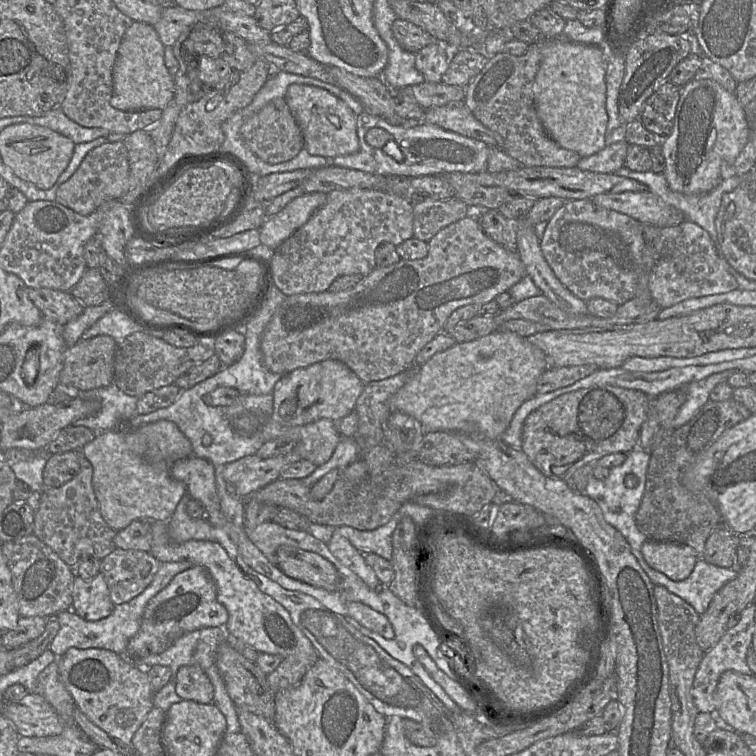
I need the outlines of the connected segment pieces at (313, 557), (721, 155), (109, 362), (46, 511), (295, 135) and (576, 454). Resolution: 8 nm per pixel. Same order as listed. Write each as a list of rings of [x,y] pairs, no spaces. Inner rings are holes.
[[[290,545],[276,551],[277,566],[289,577],[328,591],[342,588],[342,575],[323,556]]]
[[[692,79],[681,87],[680,98],[674,117],[672,133],[662,139],[661,146],[665,158],[663,174],[672,191],[683,194],[704,194],[715,187],[721,181],[721,164],[733,161],[740,154],[750,136],[750,128],[735,93],[728,92],[720,84],[713,80]]]
[[[98,335],[79,340],[64,352],[59,383],[86,391],[105,387],[114,381],[116,340]]]
[[[80,457],[80,471],[70,481],[56,488],[44,488],[41,503],[35,513],[33,534],[48,545],[68,566],[75,568],[83,557],[104,559],[115,548],[117,531],[103,519],[92,486],[93,466]]]
[[[276,98],[249,117],[240,129],[247,148],[268,164],[279,164],[293,159],[305,147],[302,131],[284,98]]]
[[[610,384],[592,385],[562,394],[532,411],[522,428],[522,450],[544,475],[563,478],[567,472],[617,452],[628,453],[638,447],[640,430],[647,419],[652,398],[640,390]]]

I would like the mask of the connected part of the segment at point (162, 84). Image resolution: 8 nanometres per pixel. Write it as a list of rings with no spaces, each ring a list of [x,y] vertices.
[[[133,22],[122,38],[113,66],[113,93],[110,99],[112,107],[122,111],[163,111],[170,104],[174,97],[175,84],[165,66],[164,48],[152,25]]]

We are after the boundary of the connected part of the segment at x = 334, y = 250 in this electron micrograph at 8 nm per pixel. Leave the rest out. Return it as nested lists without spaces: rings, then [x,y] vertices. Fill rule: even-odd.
[[[351,188],[327,193],[325,204],[288,239],[274,250],[270,261],[275,285],[287,296],[323,292],[338,277],[350,274],[369,275],[377,266],[375,251],[382,242],[395,246],[414,237],[413,204],[385,190]]]

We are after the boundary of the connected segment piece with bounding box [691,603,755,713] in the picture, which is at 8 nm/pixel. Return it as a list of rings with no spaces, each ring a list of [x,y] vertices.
[[[753,603],[742,611],[738,623],[729,629],[718,643],[707,651],[701,660],[691,688],[691,696],[699,713],[712,713],[717,709],[716,688],[720,676],[728,670],[733,670],[745,675],[753,675],[747,665],[747,652],[752,646],[755,630],[755,606]]]

